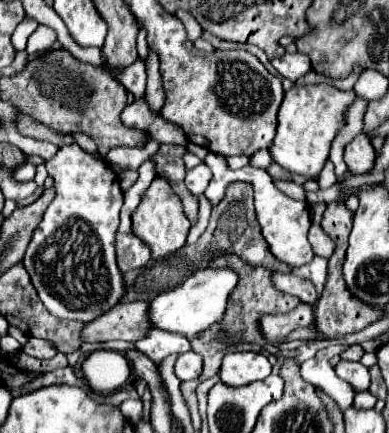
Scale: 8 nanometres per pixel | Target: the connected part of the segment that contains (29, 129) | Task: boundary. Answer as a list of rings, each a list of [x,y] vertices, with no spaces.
[[[18,115],[16,119],[16,127],[22,135],[30,135],[30,137],[36,137],[36,139],[48,139],[56,145],[66,145],[66,143],[72,143],[72,135],[62,135],[62,133],[56,133],[52,129],[48,129],[46,125],[34,121],[30,115]]]

